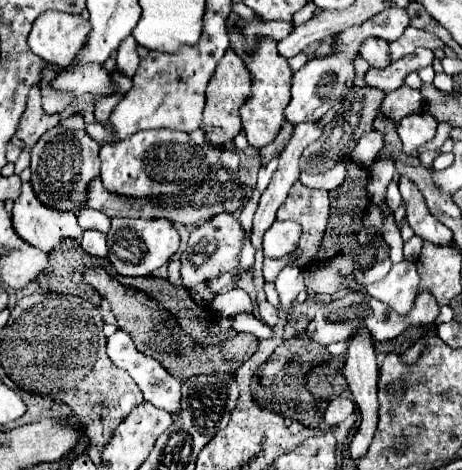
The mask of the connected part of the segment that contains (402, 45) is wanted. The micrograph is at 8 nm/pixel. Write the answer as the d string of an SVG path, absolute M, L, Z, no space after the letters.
M408 26L406 32L398 40L390 42L388 46L390 46L390 62L396 62L396 60L404 58L406 54L412 54L418 46L426 46L426 48L436 50L436 48L444 48L446 44L438 36L434 36L430 32L416 30L416 28Z

